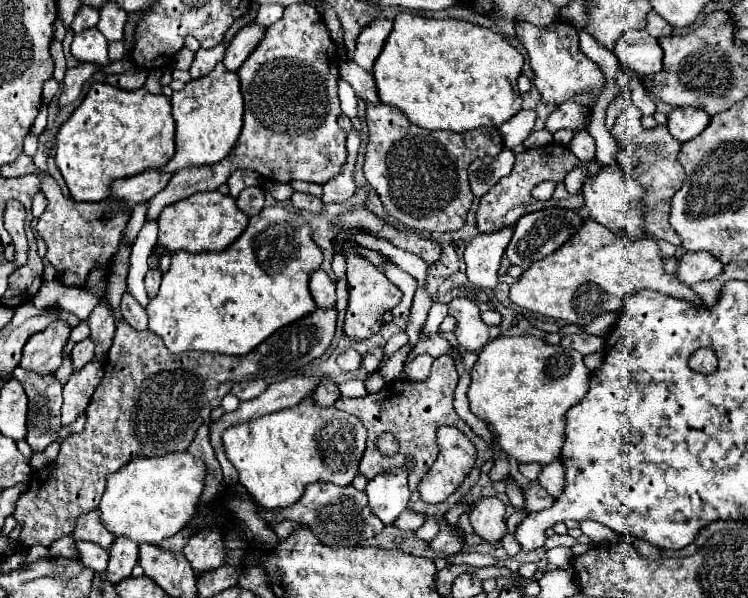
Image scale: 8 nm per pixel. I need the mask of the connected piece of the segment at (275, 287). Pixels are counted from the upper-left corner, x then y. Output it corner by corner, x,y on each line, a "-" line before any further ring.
265,207
261,209
259,215
251,217
249,219
249,227
243,231
243,235
233,243
229,245
225,251
203,251
203,253
175,253
171,257
171,269
163,275
163,281
161,281
161,289
159,293
149,301
147,305
147,315
149,315
149,331
157,333
159,337
163,337
167,349
171,353
183,353
183,351
211,351
211,353
223,353
223,355
247,355
249,351
253,351
261,341
265,341
273,331
277,331
279,327
311,313
311,309
315,309
315,301
309,293
309,273
313,269
319,269
323,261
323,255
321,255
321,249
311,241
311,229
307,225
307,221
299,215
297,209
293,211
287,211
287,209
281,209
281,207

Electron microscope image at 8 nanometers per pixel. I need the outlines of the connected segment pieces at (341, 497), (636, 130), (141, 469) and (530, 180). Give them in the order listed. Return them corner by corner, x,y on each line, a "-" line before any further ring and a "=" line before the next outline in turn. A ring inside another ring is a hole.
317,481
307,485
303,497
285,507
285,509
275,509
275,511
259,511
259,515
271,525
273,521
283,521
283,519
291,519
299,525
309,525
315,535
325,541
325,545
343,545
343,547
355,547
361,545
365,539
371,539
373,535
377,535
385,525
371,513
369,505
367,505
367,495
365,491
357,491
355,487
347,485
347,487
339,487
333,483
325,483
325,481
=
635,105
625,107
617,123
613,127
613,135
617,137
621,151
619,151
619,165
627,173
629,179
641,183
647,191
643,197
643,205
647,207
647,217
645,217
645,231
653,239
663,239
669,241
671,245
681,245
679,235
673,231
669,225
669,209
671,209
671,197
681,189
685,181
683,167
677,161
677,153
681,148
681,143
669,133
667,126
658,125
653,129
643,129
641,127
641,111
=
189,453
133,459
107,477
107,487
99,503
101,523
115,537
159,545
163,539
181,531
193,517
197,499
203,491
203,477
203,461
193,459
=
549,143
543,147
535,147
535,149
527,149
519,155
515,155
515,165
511,175
507,175
503,181
499,181
499,185
495,185
495,189
489,189
487,195
481,197
479,201
479,211
477,211
477,227
481,233
495,233
501,231
505,227
513,227
523,215
545,209
545,207
565,207
565,209
581,209
583,207
583,193
567,193
563,179
565,175
575,169
581,167
583,163
569,151
569,147
557,145
557,143
-
543,181
555,181
557,183
557,191
549,201
537,201
531,191
543,183

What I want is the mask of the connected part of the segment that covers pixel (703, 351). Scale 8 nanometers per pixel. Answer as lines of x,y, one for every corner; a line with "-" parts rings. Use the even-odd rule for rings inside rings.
701,348
689,358
689,367
699,373
710,374
717,369
717,357
711,348

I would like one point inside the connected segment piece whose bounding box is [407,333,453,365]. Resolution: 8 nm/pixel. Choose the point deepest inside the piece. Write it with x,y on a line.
437,345

